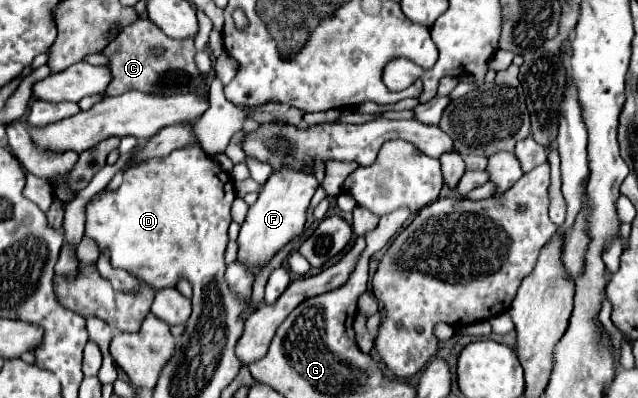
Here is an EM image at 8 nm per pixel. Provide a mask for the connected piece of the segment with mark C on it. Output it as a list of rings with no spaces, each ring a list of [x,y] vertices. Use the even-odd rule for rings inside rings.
[[[138,17],[132,25],[124,27],[120,35],[106,45],[102,51],[108,57],[108,69],[112,73],[112,81],[106,89],[106,95],[122,95],[126,91],[142,91],[152,95],[178,95],[178,93],[202,93],[206,89],[206,77],[196,67],[194,41],[192,39],[172,39],[164,35],[152,21]],[[160,45],[166,49],[162,57],[152,57],[148,53],[150,47]]]

